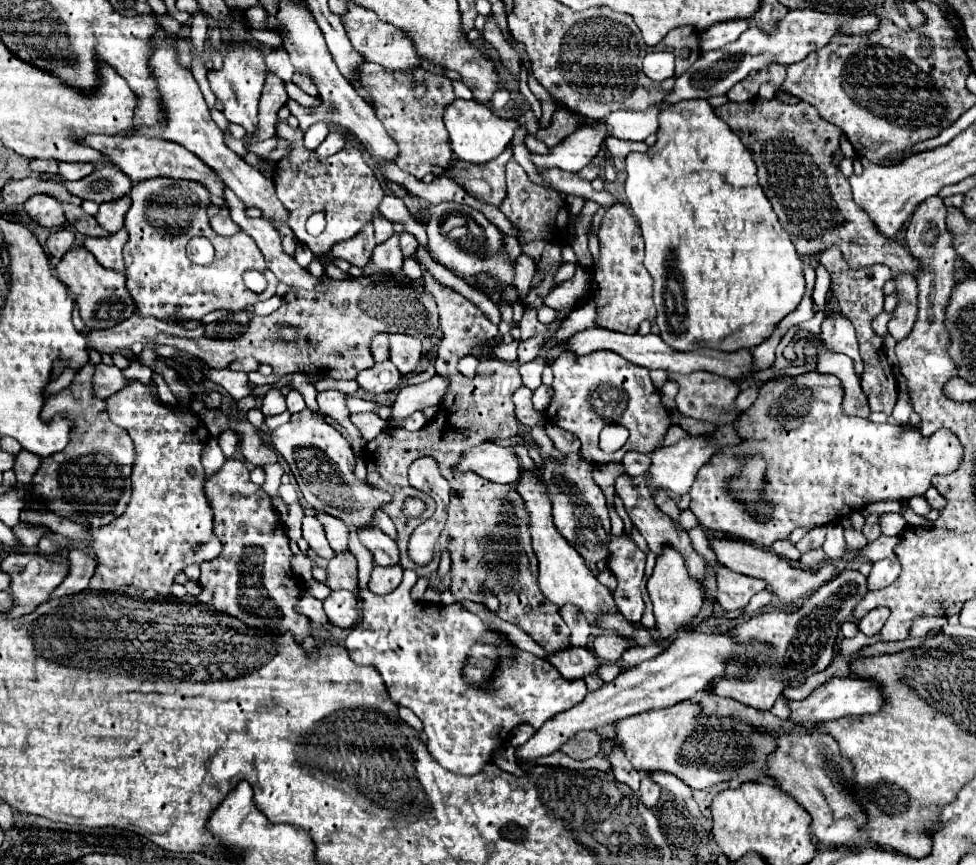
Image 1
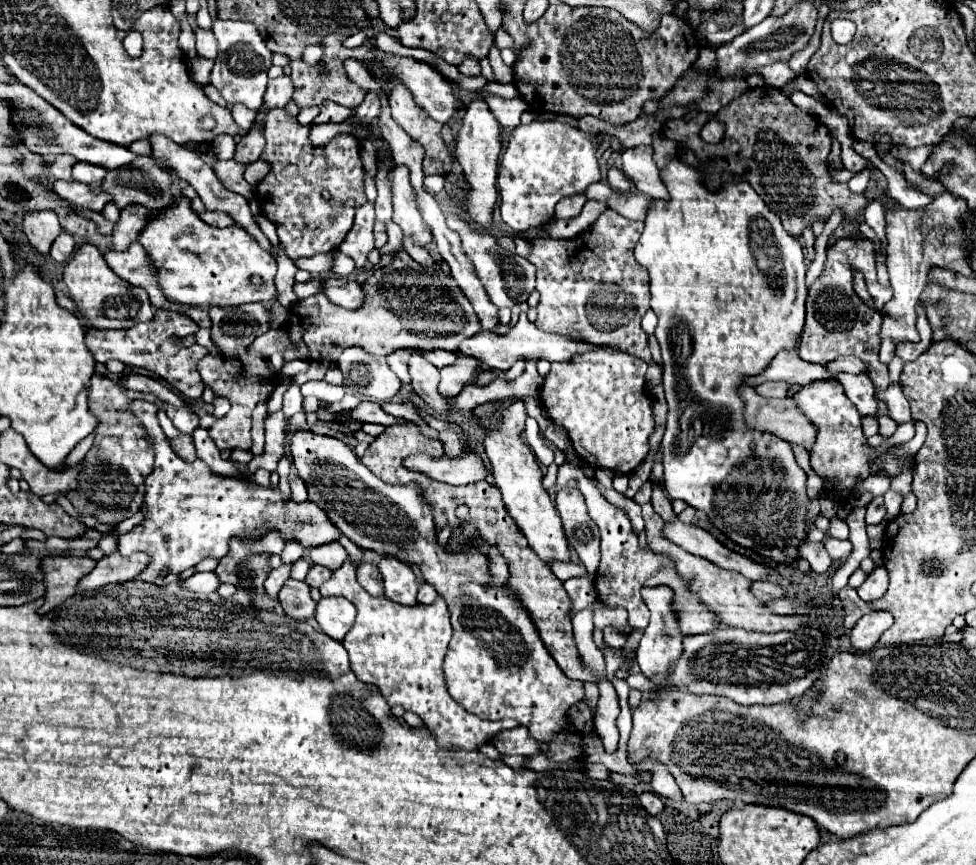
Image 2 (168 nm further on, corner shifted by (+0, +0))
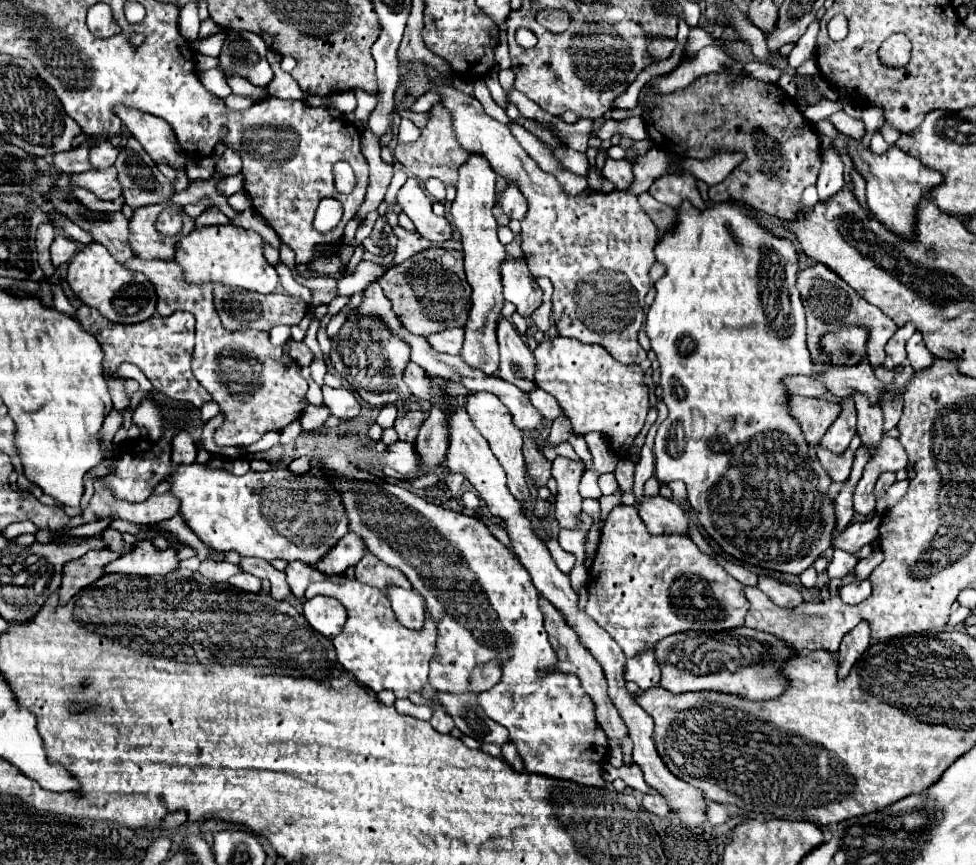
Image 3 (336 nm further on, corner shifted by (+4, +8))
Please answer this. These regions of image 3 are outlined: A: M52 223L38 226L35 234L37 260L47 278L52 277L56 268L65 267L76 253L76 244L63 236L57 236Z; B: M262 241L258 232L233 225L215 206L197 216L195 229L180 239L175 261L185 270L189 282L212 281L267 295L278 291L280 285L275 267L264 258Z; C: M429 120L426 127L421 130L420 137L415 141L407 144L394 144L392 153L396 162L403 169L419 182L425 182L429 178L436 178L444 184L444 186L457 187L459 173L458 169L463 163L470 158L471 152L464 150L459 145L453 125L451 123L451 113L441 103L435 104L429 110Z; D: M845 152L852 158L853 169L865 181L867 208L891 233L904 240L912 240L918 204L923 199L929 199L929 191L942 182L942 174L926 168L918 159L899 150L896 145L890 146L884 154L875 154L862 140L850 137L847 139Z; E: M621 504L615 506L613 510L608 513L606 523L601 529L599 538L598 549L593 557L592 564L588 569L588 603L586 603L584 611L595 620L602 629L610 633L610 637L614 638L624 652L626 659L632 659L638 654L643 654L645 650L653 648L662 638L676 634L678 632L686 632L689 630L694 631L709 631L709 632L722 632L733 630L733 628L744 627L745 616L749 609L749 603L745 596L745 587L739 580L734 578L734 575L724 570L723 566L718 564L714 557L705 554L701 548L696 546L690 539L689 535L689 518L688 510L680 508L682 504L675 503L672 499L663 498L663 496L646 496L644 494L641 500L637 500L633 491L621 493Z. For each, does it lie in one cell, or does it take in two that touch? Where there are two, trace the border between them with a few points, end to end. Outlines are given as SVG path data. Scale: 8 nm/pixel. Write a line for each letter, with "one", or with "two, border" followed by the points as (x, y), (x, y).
A: two, border (56, 235), (49, 247), (51, 265), (55, 269)
B: two, border (229, 223), (212, 225), (195, 227)
C: one
D: one
E: two, border (621, 504), (631, 505), (651, 533), (658, 534), (676, 531), (688, 535)

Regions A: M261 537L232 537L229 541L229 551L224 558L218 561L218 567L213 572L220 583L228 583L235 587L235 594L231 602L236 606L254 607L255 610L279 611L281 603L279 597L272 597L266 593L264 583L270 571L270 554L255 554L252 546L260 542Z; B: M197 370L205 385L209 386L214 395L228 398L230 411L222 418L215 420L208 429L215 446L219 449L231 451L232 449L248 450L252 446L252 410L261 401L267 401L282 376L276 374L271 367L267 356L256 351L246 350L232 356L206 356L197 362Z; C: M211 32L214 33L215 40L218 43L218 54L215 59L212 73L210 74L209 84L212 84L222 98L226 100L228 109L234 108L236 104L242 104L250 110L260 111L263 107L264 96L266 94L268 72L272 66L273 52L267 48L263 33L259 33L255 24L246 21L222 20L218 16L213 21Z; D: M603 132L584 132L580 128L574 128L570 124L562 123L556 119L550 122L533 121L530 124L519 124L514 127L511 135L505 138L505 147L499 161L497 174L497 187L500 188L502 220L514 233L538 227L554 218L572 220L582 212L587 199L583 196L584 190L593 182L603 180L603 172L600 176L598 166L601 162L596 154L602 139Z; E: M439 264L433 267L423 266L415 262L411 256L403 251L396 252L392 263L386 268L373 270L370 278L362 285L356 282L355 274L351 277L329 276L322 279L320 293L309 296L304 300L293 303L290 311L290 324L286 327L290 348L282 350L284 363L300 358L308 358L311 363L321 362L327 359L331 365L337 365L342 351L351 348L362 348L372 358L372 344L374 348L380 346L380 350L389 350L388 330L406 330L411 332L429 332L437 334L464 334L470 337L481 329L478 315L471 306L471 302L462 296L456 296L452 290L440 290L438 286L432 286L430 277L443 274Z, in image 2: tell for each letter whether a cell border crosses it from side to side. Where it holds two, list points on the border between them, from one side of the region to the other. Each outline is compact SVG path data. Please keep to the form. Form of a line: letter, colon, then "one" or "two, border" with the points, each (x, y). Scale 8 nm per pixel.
A: one
B: one
C: one
D: two, border (582, 193), (578, 192), (574, 195), (564, 196), (554, 207), (554, 217)
E: two, border (361, 285), (363, 295), (361, 304), (354, 309), (343, 308), (320, 293)

